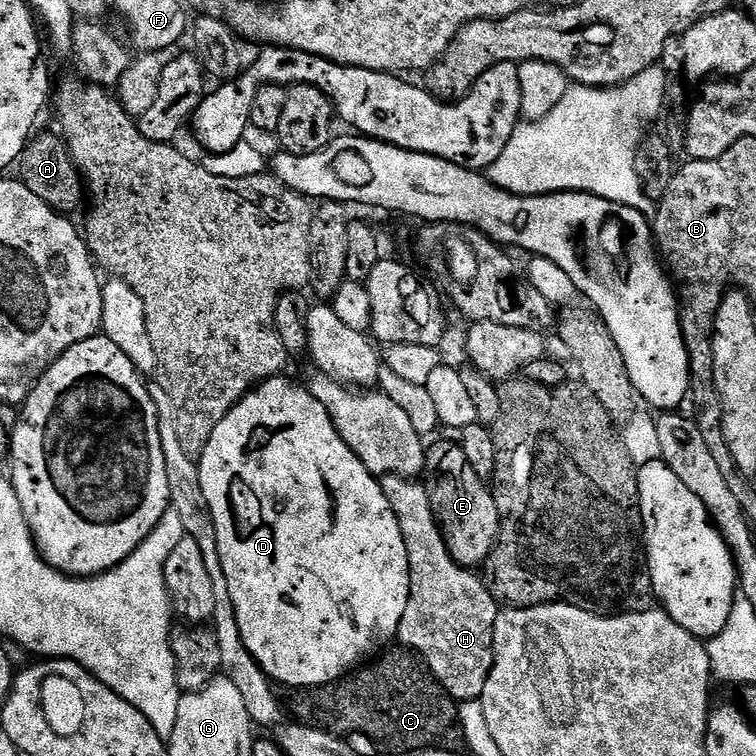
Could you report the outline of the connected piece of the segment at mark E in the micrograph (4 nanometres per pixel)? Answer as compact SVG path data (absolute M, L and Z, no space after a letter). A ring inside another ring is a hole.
M455 439L440 440L426 452L426 487L430 506L440 524L448 552L464 568L476 570L487 561L500 536L500 508L493 489L466 462L466 454Z

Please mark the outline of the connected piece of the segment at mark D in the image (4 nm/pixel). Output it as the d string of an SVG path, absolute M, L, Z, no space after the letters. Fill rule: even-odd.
M283 375L273 376L271 380L264 381L249 392L239 404L235 404L226 418L222 418L218 426L214 426L210 438L204 443L204 452L198 458L198 465L202 491L209 503L210 514L213 515L214 530L217 531L222 569L226 574L238 630L242 634L242 642L246 642L246 650L250 650L260 669L277 685L289 684L292 688L311 690L349 675L369 658L383 653L391 645L388 643L397 639L410 594L410 570L406 542L402 538L398 518L384 493L383 483L370 470L366 470L354 450L350 450L350 446L342 442L326 406L322 406L318 398L309 394L307 387L300 385L299 388L284 379Z

